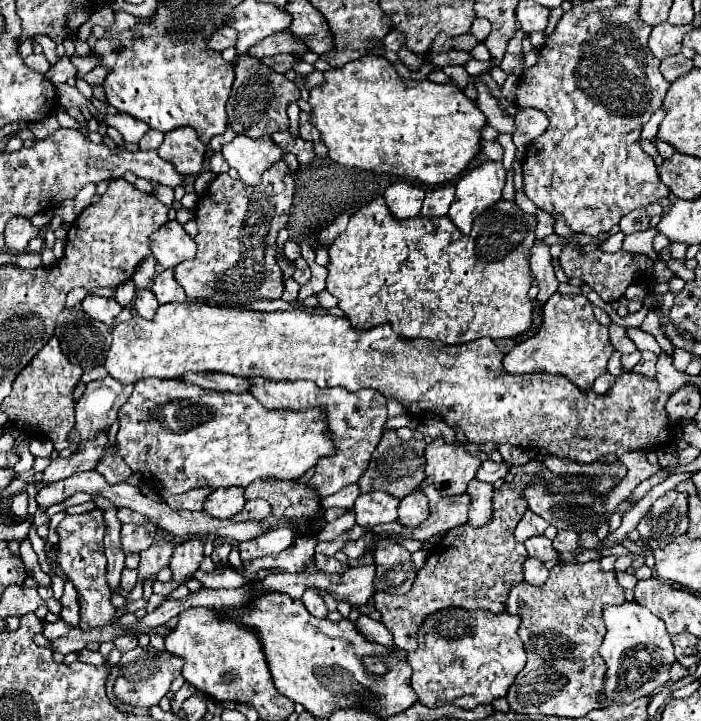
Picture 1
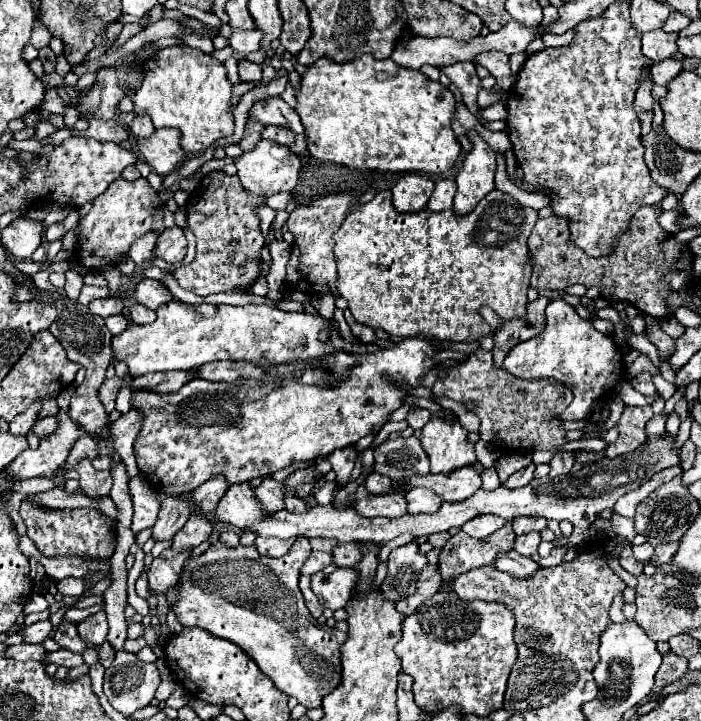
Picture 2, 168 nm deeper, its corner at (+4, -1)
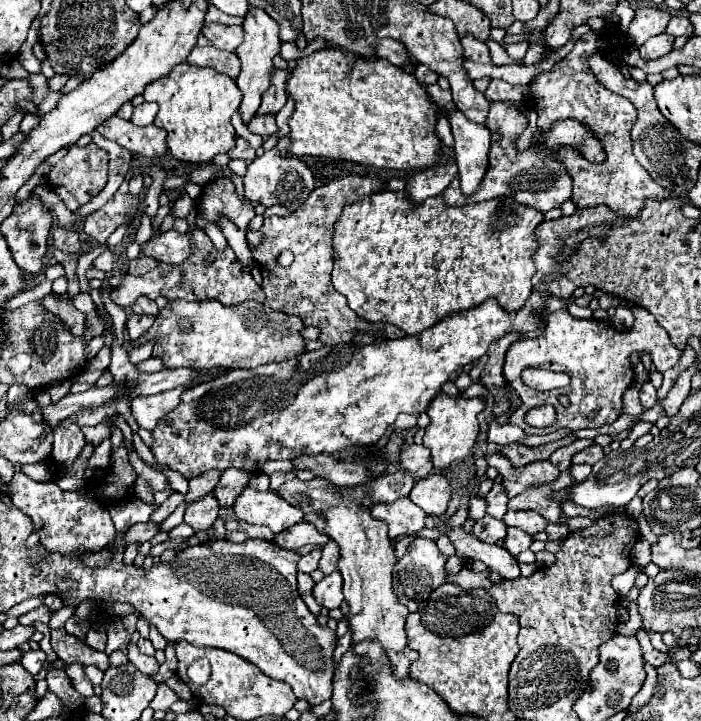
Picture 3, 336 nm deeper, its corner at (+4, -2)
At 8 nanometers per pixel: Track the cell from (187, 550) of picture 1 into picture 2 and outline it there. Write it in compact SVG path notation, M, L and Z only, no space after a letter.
M191 515L189 521L185 523L185 527L175 535L171 549L175 551L185 551L185 549L193 549L199 547L203 541L207 541L207 537L211 535L213 525L201 517L201 515Z

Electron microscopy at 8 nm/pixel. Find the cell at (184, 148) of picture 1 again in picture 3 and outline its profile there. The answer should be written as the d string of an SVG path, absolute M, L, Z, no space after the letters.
M111 116L103 124L97 126L97 132L109 140L115 140L121 148L137 156L145 156L149 160L161 160L167 152L165 138L167 134L157 126L139 128L129 120L121 120L119 116Z

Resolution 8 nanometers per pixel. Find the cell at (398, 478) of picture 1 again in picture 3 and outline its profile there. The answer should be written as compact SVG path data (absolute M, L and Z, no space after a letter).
M411 444L407 448L401 448L399 466L403 470L407 470L409 474L413 474L415 478L425 478L433 470L431 456L429 456L427 448L419 446L419 444Z

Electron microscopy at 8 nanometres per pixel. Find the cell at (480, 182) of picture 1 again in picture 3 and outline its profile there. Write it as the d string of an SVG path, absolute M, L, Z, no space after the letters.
M461 110L451 112L449 124L455 138L455 158L459 164L463 194L473 194L489 166L487 154L491 134L485 126L467 120L467 116Z

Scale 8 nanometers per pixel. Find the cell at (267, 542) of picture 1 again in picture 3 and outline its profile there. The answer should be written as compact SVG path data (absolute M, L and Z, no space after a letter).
M301 522L301 524L295 524L291 528L287 528L285 532L277 534L275 536L275 542L281 546L281 548L287 548L287 550L297 550L305 544L313 544L313 546L325 546L329 542L329 538L319 532L311 522Z

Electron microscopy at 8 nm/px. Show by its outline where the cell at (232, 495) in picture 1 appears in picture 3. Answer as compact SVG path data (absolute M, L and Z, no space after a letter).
M245 488L243 496L233 506L237 520L247 524L259 524L273 530L273 534L281 534L285 528L299 524L303 520L303 512L273 492L257 492L253 488Z

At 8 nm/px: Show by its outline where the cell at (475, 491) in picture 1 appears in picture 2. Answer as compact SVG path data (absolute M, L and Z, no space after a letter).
M479 515L477 519L469 519L467 523L463 523L463 531L475 539L483 539L487 535L491 535L493 531L501 529L505 525L503 517L497 515Z

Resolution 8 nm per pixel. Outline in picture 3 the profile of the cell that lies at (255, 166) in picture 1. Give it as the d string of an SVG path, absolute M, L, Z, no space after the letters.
M277 148L263 152L263 156L255 158L249 166L247 166L247 174L243 178L245 184L245 198L251 200L253 204L263 204L263 206L285 206L289 210L297 210L313 192L315 188L315 178L313 172L307 168L305 162L297 160L297 158L283 158L279 154Z

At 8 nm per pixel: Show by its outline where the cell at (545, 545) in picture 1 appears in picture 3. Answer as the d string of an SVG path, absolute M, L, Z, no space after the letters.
M509 528L509 530L507 530L505 548L507 548L513 556L521 554L523 550L527 550L527 548L531 546L531 542L533 542L533 538L531 538L527 532L521 532L519 528Z

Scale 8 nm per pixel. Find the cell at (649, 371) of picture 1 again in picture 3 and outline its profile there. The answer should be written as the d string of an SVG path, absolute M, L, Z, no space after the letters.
M645 382L645 384L641 386L639 400L641 400L641 406L643 406L645 410L649 410L649 408L653 408L653 406L657 404L657 392L655 392L655 388L653 388L651 382Z

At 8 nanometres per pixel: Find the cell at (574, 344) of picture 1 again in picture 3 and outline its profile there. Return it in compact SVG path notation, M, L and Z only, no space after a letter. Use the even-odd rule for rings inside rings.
M633 306L633 316L635 324L631 330L615 330L607 322L599 320L577 320L573 318L567 310L551 312L547 316L547 326L539 338L521 338L511 344L505 356L505 366L503 366L503 376L505 382L517 392L521 398L521 406L511 412L509 424L519 426L525 434L551 434L561 428L569 430L581 430L581 428L601 428L605 424L613 424L621 414L623 414L623 392L631 386L633 382L633 366L631 366L631 354L643 356L649 354L651 360L655 362L659 372L665 372L677 364L681 358L681 352L673 346L669 340L669 334L657 324L653 314L647 308ZM525 368L543 368L551 372L565 372L571 376L571 384L561 390L549 390L549 392L537 392L523 384L521 372ZM559 394L567 394L571 404L563 408L557 400ZM543 404L553 404L557 410L557 422L549 428L531 428L525 424L525 412L543 406ZM593 410L597 412L595 420L589 420L587 414Z

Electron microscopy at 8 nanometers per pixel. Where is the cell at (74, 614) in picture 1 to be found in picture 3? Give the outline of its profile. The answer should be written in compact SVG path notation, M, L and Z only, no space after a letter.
M51 630L51 644L65 664L93 664L103 672L109 668L109 656L105 652L95 652L93 648L87 648L87 644L81 644L79 638L67 634L65 630Z

